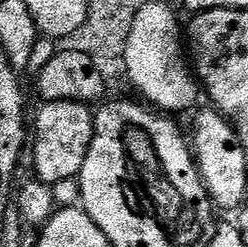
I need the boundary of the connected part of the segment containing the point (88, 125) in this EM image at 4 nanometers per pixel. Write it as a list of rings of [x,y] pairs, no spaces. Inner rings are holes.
[[[49,101],[41,107],[35,119],[35,133],[31,135],[34,178],[45,186],[56,187],[80,174],[93,140],[94,112],[88,104],[80,101]]]

